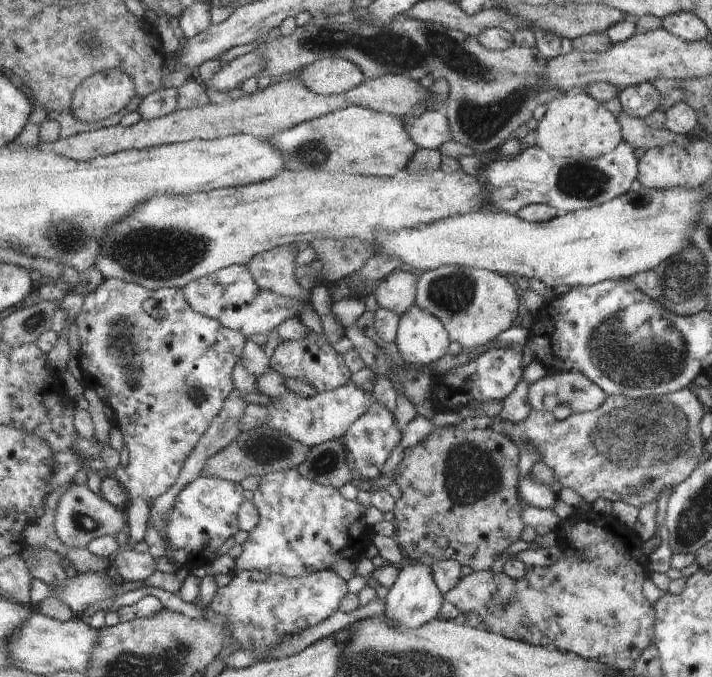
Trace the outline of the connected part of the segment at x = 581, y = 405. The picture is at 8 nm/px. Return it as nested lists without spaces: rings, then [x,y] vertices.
[[[578,371],[541,374],[530,387],[529,401],[534,410],[552,411],[559,404],[568,404],[571,414],[597,409],[605,403],[605,392]]]

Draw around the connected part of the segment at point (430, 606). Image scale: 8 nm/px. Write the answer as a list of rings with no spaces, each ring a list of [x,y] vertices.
[[[409,560],[400,570],[398,582],[390,589],[385,598],[386,606],[384,614],[392,619],[396,626],[418,628],[432,622],[441,613],[444,596],[433,579],[431,565],[413,562]]]

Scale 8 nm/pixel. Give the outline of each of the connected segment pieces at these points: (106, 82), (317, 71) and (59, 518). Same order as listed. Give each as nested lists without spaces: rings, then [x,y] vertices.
[[[123,70],[99,72],[77,88],[72,98],[72,112],[78,120],[95,123],[123,110],[135,93],[132,79]]]
[[[342,57],[319,60],[297,75],[308,88],[319,95],[347,93],[369,80],[355,62]]]
[[[73,482],[60,497],[54,516],[54,528],[63,545],[69,548],[85,549],[93,540],[106,535],[125,536],[127,517],[125,510],[113,507],[111,503],[106,499],[101,499],[86,485],[79,486]]]

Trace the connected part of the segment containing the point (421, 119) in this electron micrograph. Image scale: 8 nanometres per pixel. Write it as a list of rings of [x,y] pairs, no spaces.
[[[427,109],[413,118],[405,117],[409,135],[421,149],[438,149],[453,139],[451,122],[443,109]]]

